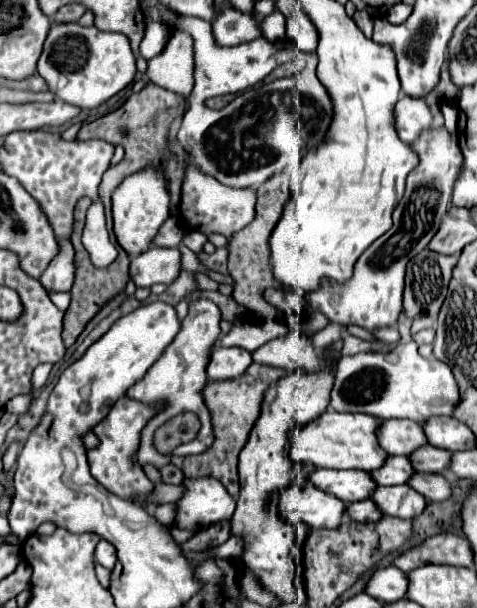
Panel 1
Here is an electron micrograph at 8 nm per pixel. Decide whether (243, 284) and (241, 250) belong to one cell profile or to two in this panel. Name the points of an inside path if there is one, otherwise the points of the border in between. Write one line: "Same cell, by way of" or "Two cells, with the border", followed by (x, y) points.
Same cell, by way of (242, 283), (240, 267)

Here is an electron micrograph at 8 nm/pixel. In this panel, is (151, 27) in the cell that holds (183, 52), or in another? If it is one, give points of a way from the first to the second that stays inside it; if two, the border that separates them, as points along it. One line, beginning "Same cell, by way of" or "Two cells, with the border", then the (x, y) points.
Two cells, with the border (148, 61), (157, 57), (166, 48), (166, 44), (170, 36), (168, 27)

